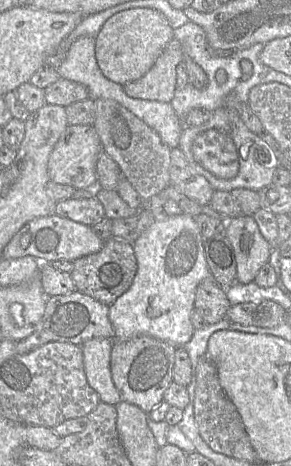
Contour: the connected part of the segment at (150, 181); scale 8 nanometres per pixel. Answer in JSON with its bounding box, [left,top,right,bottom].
[93,99,170,200]

